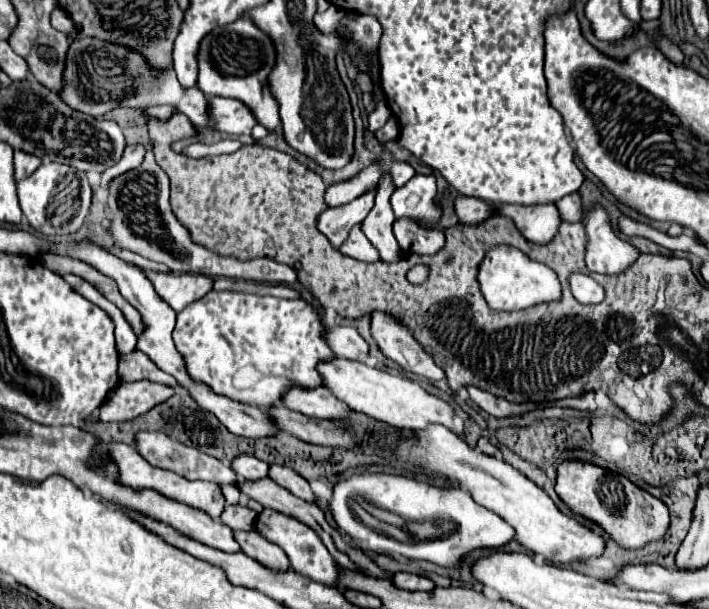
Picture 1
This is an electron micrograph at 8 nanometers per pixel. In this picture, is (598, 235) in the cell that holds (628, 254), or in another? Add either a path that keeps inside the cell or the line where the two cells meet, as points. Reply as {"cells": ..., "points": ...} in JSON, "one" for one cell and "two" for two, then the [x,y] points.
{"cells":"one","points":[[612,246]]}

